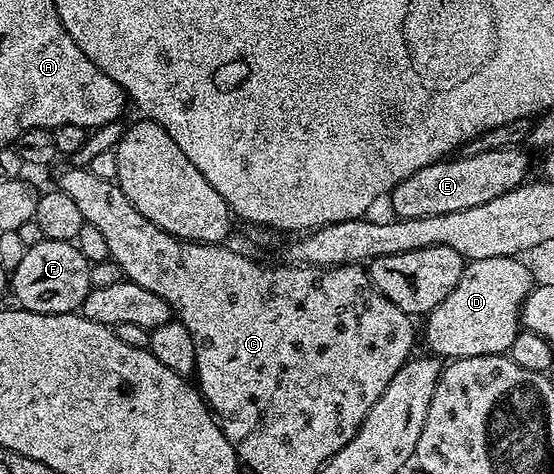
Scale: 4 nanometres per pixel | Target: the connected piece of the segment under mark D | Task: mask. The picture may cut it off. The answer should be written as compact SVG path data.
M518 257L467 262L463 275L445 300L426 315L427 346L443 360L507 354L521 329L523 302L530 296L533 279L526 261Z

